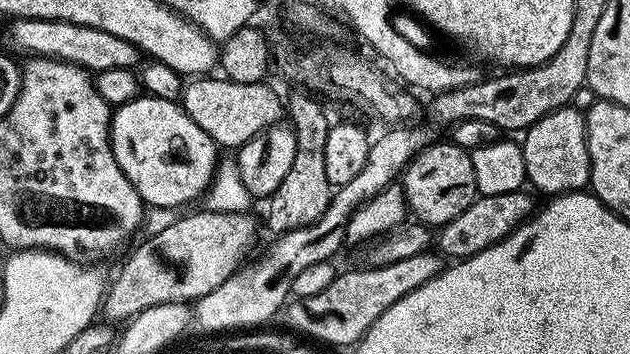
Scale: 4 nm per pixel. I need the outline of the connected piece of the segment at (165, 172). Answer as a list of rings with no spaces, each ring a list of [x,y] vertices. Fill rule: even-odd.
[[[142,93],[137,98],[120,104],[112,112],[109,124],[109,143],[113,147],[113,156],[119,161],[119,169],[135,185],[142,203],[149,207],[169,207],[181,209],[184,203],[192,199],[200,200],[209,190],[219,162],[219,148],[191,117],[181,108],[180,102],[161,100],[155,95]]]

